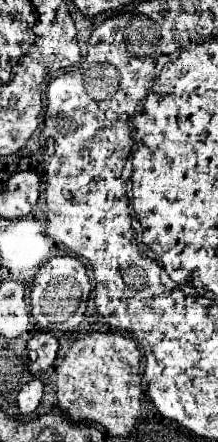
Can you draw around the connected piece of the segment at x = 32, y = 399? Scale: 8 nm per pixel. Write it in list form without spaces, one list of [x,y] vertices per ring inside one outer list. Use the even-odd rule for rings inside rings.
[[[33,379],[29,383],[25,383],[25,387],[19,391],[17,395],[17,403],[19,403],[19,411],[23,415],[29,415],[33,413],[39,403],[41,403],[41,397],[43,397],[43,383],[39,379]]]

